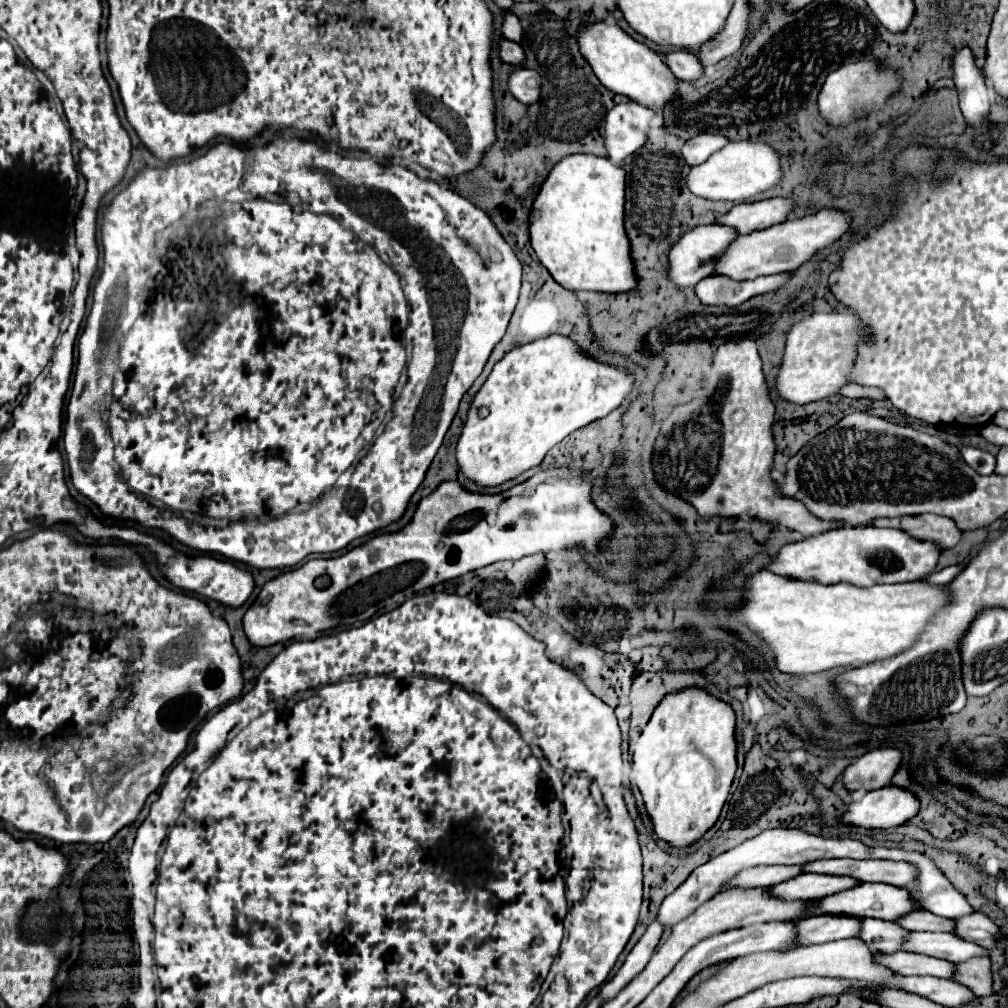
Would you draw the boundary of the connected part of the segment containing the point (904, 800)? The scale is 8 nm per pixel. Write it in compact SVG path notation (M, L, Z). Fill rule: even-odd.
M901 786L871 790L863 800L851 802L843 814L847 824L863 828L893 828L911 820L919 812L919 798Z

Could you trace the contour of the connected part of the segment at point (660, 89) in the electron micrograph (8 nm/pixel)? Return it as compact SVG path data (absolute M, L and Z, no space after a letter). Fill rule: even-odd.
M599 22L587 26L577 34L577 40L581 46L581 54L591 64L595 76L607 90L623 94L641 106L657 106L661 110L665 108L665 104L669 104L669 100L673 100L673 96L679 96L679 80L673 76L673 72L669 72L669 68L665 68L661 56L643 42L633 40L617 24Z

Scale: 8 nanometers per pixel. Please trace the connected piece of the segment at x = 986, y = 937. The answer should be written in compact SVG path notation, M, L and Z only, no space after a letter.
M981 912L959 918L957 920L957 936L971 940L987 950L993 950L1003 940L999 926Z

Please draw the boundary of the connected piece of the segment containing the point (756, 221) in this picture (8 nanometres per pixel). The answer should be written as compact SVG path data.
M791 196L787 198L769 198L759 202L743 202L731 208L717 224L733 226L739 230L739 234L749 234L753 230L763 230L775 224L781 224L789 218L789 214L795 208L795 200Z

